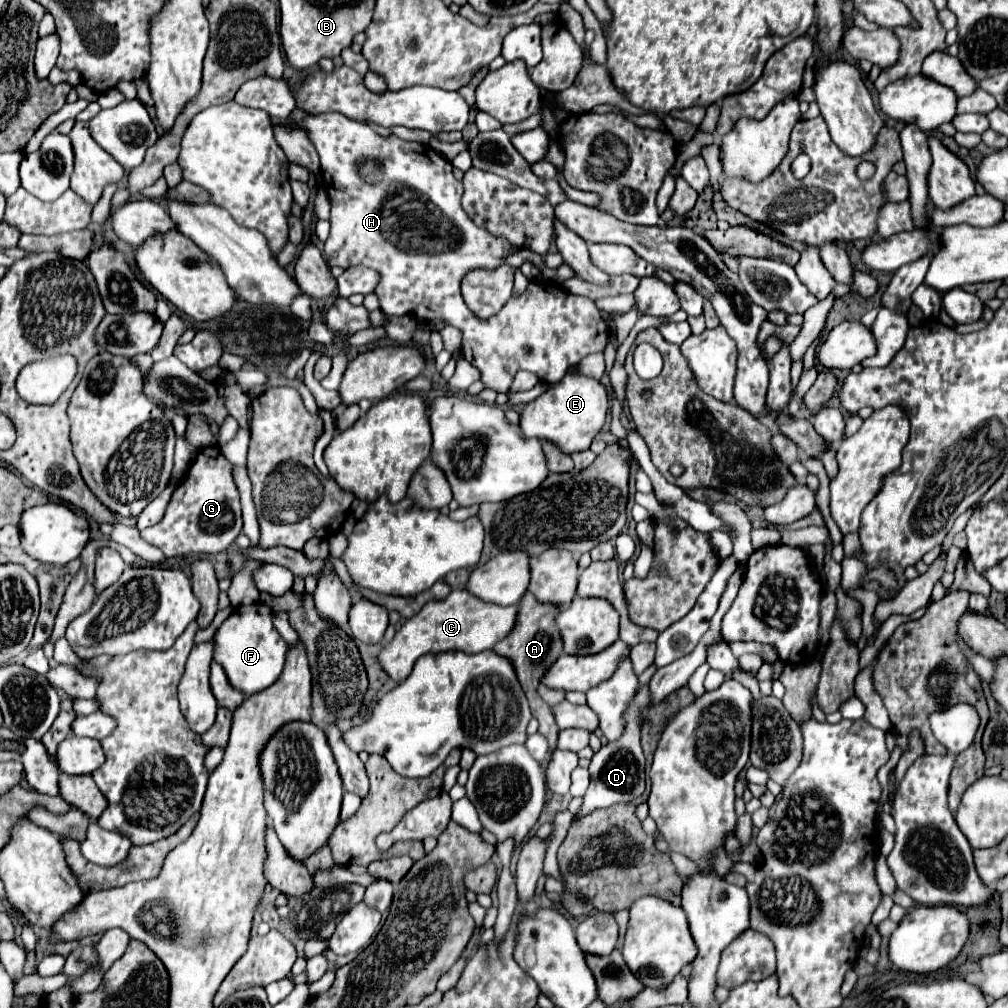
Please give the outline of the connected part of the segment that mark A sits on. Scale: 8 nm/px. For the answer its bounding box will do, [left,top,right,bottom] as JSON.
[494,593,562,749]

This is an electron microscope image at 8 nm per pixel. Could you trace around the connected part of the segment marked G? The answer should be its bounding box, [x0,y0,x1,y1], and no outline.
[140,449,242,557]

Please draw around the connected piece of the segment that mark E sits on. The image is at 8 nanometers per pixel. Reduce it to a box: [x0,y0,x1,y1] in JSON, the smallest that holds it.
[520,371,608,455]

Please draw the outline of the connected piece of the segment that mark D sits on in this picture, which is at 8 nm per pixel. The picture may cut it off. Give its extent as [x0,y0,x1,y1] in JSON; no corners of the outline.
[574,685,652,821]

